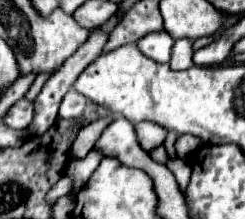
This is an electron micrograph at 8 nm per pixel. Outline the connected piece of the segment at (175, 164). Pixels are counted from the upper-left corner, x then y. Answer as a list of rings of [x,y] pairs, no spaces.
[[[170,160],[166,166],[174,172],[174,176],[176,176],[176,180],[178,180],[180,190],[182,190],[182,192],[186,192],[188,182],[190,182],[190,174],[192,174],[192,168],[188,166],[188,162],[184,162],[184,160]]]

